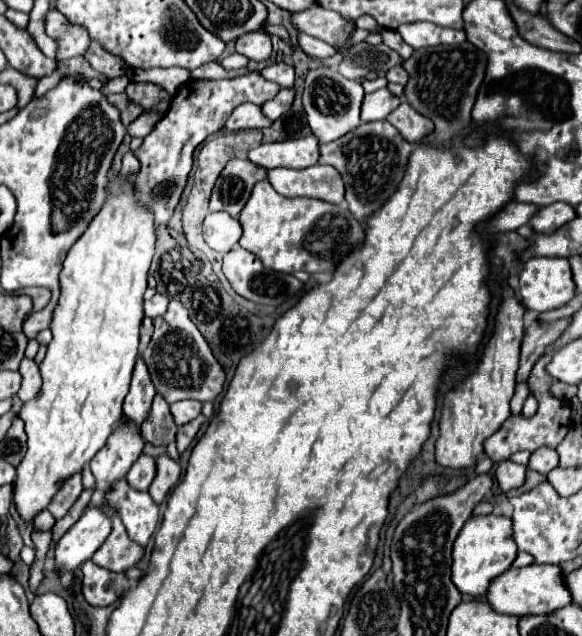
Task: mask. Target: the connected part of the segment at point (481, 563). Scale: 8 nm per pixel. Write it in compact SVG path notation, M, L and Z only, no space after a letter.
M471 517L461 529L453 547L453 583L461 593L471 597L483 597L495 577L505 573L517 557L517 545L513 541L513 523L509 517Z

